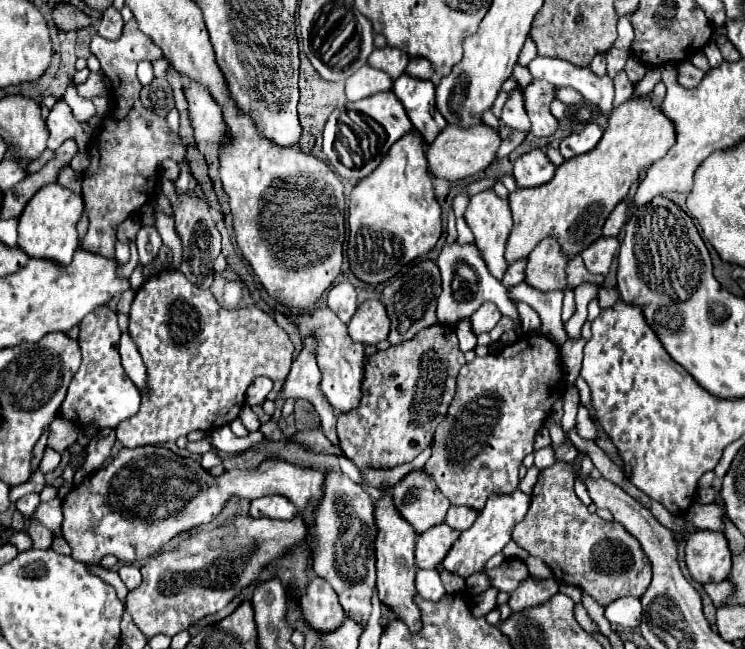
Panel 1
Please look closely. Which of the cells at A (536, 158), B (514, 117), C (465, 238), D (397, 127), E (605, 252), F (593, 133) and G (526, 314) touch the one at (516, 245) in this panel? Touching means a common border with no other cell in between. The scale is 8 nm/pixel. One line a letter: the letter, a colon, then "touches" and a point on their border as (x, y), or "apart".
A: touches (540, 185)
B: apart
C: apart
D: apart
E: touches (591, 244)
F: touches (589, 150)
G: apart

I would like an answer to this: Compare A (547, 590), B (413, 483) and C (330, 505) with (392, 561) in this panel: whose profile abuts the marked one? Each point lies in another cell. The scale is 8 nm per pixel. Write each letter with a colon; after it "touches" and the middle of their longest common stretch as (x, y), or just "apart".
A: apart
B: touches (402, 516)
C: touches (375, 548)

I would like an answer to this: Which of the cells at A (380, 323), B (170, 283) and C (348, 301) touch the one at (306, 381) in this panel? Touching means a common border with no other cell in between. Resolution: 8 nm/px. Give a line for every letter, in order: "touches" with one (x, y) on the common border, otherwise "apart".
A: apart
B: touches (289, 370)
C: apart

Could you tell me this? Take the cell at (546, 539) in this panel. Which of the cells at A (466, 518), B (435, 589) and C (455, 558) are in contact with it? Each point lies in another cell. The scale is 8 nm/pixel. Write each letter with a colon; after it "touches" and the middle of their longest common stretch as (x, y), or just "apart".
A: apart
B: apart
C: touches (523, 518)

